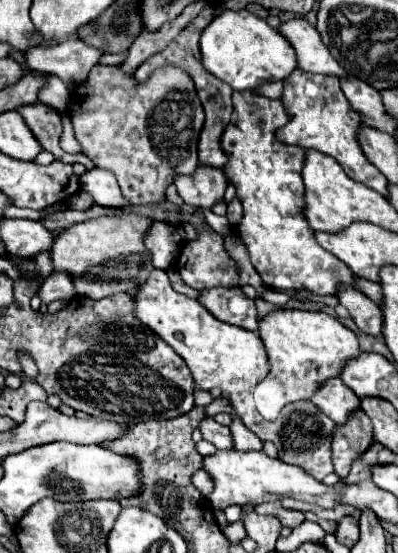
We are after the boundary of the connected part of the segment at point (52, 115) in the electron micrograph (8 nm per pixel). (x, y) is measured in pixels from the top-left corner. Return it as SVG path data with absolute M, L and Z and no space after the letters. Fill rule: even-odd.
M37 102L37 104L25 104L25 106L19 106L17 112L23 116L23 120L29 124L31 132L39 140L47 140L49 142L47 134L43 132L43 126L47 122L55 122L57 126L61 126L59 112L53 106L49 106L49 104L41 104L41 102Z

